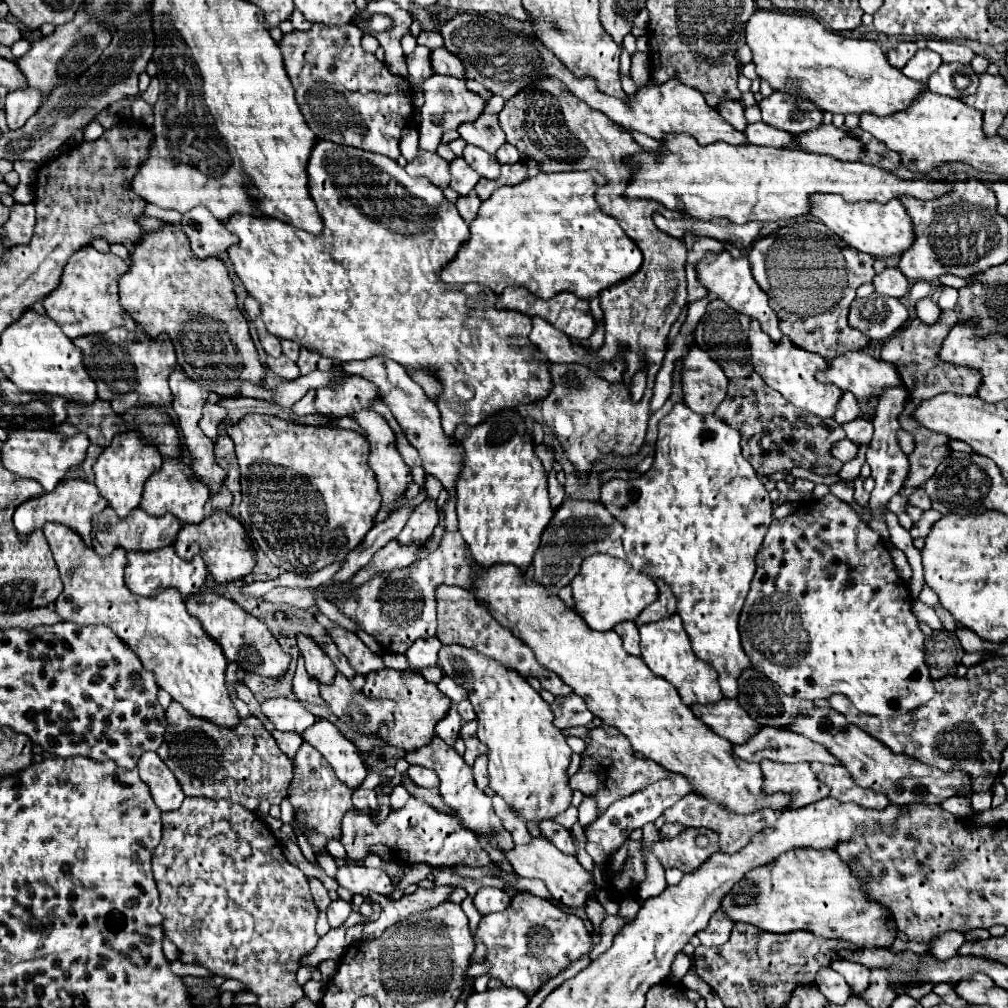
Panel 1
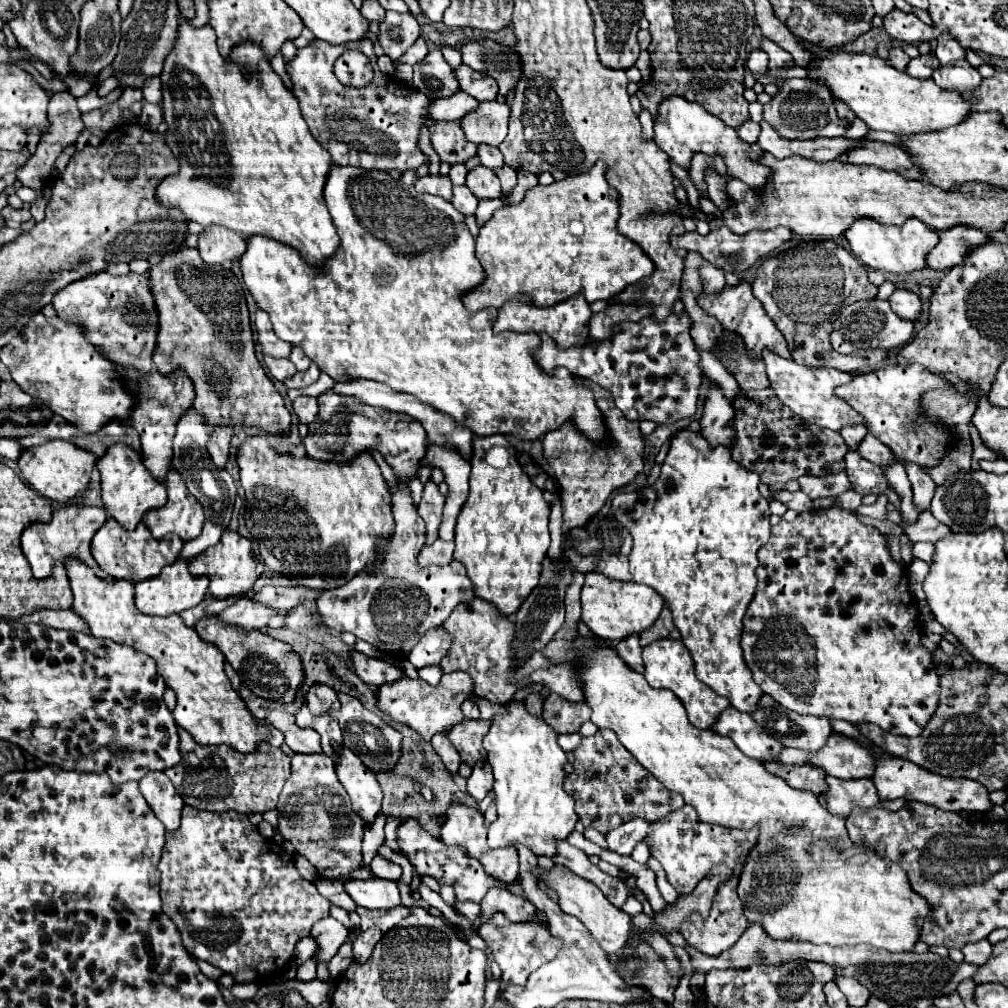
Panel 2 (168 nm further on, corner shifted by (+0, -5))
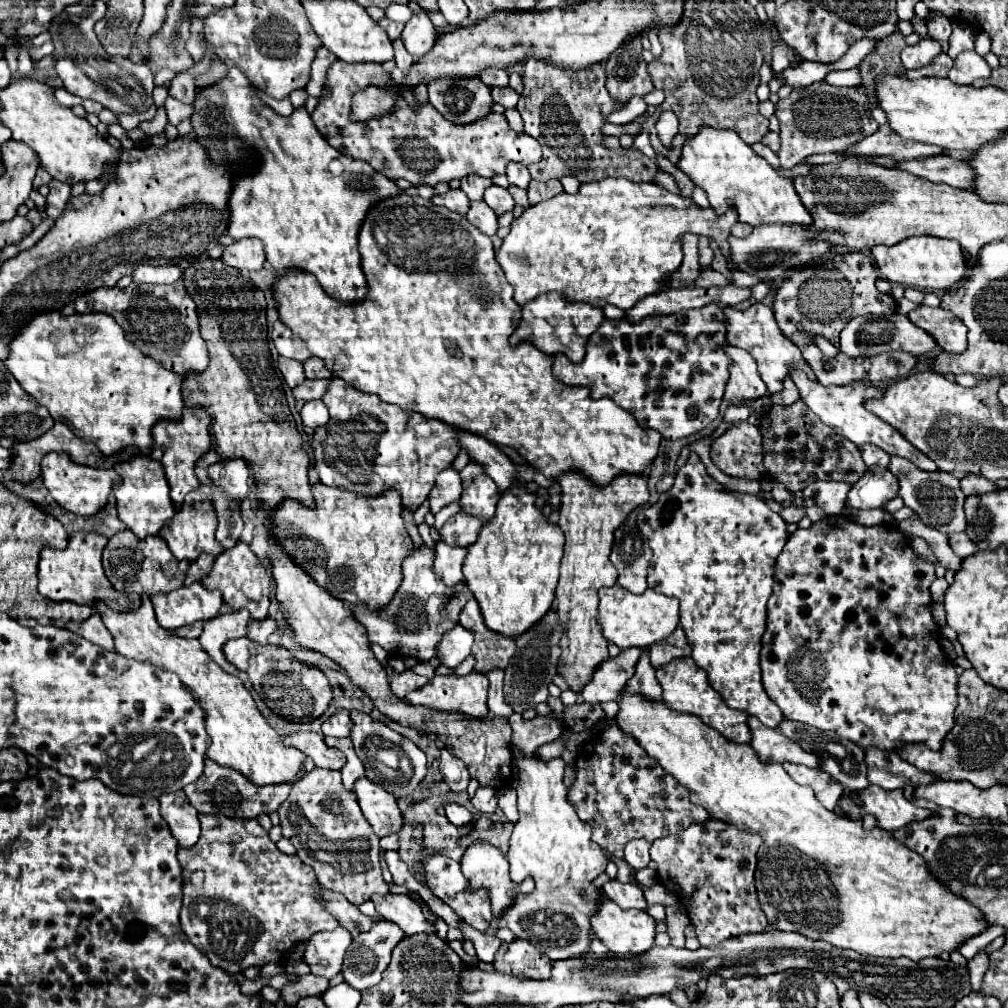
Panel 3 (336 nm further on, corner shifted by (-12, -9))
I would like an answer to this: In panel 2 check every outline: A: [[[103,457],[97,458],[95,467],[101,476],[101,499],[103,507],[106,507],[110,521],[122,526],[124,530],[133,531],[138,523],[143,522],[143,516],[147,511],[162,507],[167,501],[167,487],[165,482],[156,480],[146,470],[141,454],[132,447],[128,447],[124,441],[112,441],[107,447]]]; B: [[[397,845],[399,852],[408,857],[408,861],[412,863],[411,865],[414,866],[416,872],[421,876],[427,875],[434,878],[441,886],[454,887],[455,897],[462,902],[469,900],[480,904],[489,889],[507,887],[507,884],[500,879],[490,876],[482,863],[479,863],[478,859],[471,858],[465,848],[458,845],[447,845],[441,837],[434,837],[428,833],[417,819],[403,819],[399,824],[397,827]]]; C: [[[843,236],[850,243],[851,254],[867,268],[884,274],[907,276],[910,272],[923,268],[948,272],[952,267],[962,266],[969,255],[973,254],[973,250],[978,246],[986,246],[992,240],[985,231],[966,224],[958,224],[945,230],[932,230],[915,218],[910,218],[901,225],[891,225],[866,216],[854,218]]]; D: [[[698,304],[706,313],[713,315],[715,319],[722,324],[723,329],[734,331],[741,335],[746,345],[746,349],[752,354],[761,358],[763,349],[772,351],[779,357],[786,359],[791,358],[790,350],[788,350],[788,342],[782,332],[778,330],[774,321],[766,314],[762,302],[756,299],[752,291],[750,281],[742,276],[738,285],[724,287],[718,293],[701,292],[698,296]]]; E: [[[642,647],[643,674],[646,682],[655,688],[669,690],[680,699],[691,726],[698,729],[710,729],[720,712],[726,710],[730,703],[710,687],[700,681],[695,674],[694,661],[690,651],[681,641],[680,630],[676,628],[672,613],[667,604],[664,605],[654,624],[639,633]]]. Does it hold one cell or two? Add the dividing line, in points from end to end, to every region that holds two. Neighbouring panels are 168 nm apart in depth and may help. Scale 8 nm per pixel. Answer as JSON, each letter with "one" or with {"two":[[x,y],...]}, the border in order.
{"A":"one","B":"one","C":{"two":[[936,230],[938,239],[924,257],[926,267]]},"D":"one","E":{"two":[[680,639],[657,638],[646,644],[643,648]]}}

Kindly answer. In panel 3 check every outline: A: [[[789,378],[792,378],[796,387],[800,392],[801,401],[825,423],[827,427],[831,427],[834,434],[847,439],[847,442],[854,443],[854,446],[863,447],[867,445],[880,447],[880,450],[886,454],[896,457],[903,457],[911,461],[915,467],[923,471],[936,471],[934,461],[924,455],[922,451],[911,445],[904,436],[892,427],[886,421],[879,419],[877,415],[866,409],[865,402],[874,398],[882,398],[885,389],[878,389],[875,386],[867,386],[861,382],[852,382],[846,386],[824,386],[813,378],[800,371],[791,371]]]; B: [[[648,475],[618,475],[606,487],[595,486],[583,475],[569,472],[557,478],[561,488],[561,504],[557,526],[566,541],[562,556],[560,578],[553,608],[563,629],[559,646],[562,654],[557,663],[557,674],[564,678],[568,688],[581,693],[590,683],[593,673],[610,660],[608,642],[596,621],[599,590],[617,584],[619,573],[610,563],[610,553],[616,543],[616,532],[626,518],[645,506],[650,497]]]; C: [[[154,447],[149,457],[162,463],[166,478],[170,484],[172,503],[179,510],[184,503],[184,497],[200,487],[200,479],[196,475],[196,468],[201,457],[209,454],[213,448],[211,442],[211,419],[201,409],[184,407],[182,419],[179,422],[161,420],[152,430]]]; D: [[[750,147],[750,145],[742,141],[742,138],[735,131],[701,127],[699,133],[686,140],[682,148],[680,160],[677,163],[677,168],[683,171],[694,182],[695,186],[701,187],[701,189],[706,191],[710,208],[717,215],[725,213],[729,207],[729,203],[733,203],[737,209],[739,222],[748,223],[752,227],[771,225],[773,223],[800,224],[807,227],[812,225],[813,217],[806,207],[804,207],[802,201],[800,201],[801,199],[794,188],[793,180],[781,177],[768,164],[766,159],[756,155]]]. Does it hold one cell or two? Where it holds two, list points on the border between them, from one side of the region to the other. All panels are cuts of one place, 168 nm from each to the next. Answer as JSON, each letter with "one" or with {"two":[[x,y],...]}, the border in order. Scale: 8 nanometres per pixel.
{"A":"one","B":"one","C":"one","D":"one"}

